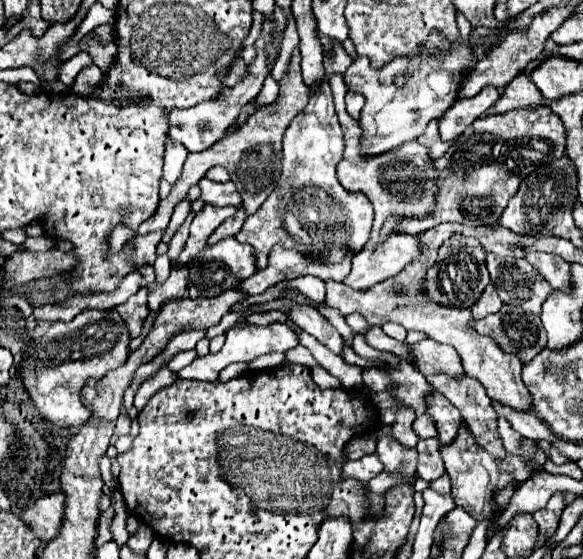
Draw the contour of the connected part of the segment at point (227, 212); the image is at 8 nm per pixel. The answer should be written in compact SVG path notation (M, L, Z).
M205 205L191 223L191 233L189 239L185 243L185 249L179 255L179 263L187 263L189 259L193 259L207 243L207 237L217 229L219 223L223 223L225 219L233 217L233 213L237 211L237 207L215 207L215 205Z

